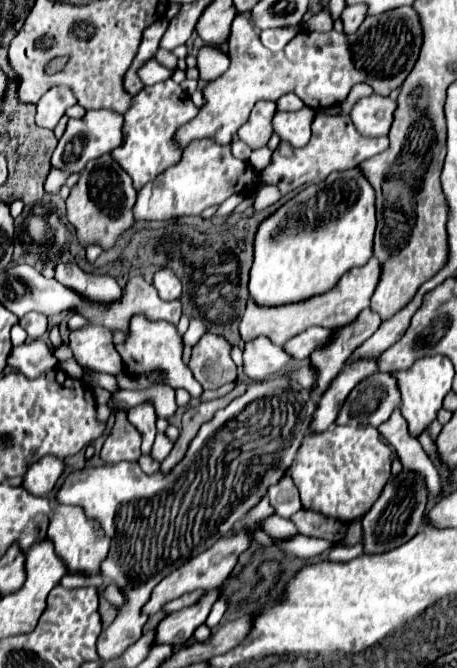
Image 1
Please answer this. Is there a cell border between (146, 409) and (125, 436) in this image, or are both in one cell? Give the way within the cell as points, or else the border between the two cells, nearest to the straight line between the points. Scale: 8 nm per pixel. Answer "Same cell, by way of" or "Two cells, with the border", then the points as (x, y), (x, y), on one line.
Two cells, with the border (127, 413), (127, 419), (128, 422), (131, 424), (131, 427), (134, 427), (135, 431), (138, 431), (139, 435), (141, 436), (141, 453), (143, 455)

